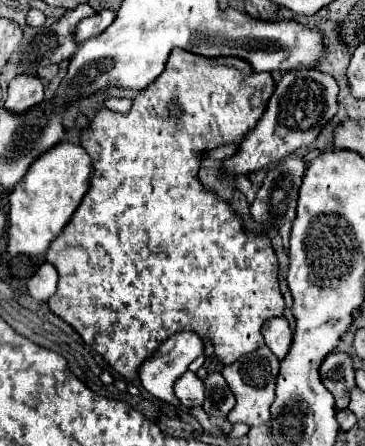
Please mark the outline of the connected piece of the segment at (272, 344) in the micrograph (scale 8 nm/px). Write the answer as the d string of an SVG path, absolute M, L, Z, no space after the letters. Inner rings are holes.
M274 317L262 325L264 341L278 359L284 359L292 345L292 329L286 317Z

